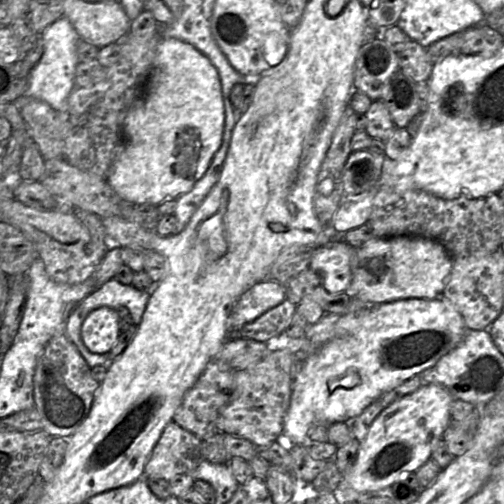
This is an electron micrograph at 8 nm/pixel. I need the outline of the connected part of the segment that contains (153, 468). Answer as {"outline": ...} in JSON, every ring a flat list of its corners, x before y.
{"outline":[[171,421,151,452,143,478,170,482,176,475,193,473,201,460,201,440]]}

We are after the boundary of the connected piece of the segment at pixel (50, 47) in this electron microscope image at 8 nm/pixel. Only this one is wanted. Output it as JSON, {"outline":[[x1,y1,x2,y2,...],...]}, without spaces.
{"outline":[[66,17,52,23,42,35,43,55,28,75,28,88,24,95,42,100,58,112,66,113,68,99,76,88,75,72,79,58,77,46,80,37]]}

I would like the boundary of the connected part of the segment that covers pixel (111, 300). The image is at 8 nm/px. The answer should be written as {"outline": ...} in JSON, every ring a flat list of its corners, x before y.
{"outline":[[116,278,110,279,86,296,71,311,65,335,77,347,90,368,108,365,111,361,108,354,96,354,88,350,81,338,81,326,88,314,99,307,117,308,125,306,133,324,139,325,149,300,149,291,141,291,133,285,124,285]]}

